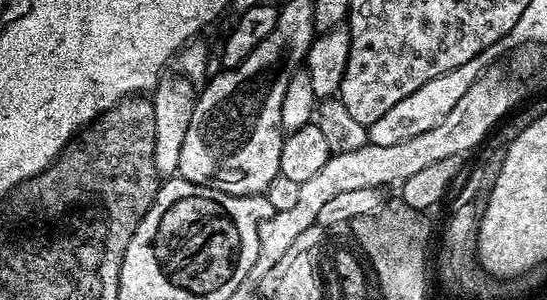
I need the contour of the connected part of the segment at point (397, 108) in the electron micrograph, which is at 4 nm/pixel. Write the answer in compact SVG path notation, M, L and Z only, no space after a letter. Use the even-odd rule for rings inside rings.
M482 56L469 59L469 63L455 69L451 74L437 75L437 79L429 79L429 83L417 87L417 91L413 91L413 95L405 95L405 99L401 99L401 103L393 103L393 107L389 107L389 111L385 111L385 115L381 115L381 119L377 119L372 125L367 126L368 142L377 147L393 147L405 143L405 139L425 135L425 131L433 131L433 127L437 127L437 123L441 123L441 119L445 119L445 115L449 115L449 111L453 111L457 99L461 99L463 90L475 80L480 70L484 68L483 60Z

